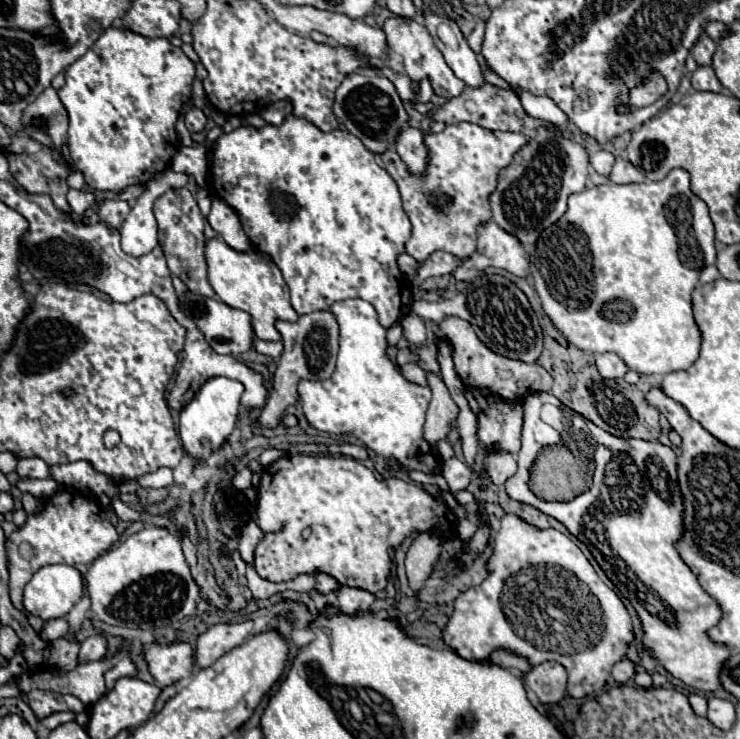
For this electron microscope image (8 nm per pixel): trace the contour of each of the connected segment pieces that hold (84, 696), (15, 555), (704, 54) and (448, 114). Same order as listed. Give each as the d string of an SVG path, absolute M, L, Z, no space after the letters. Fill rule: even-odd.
M117 655L103 657L99 661L77 665L75 671L69 671L67 675L53 675L49 671L45 673L23 673L19 675L19 689L27 693L29 689L47 689L57 693L69 693L79 697L85 705L91 705L99 701L107 689L103 685L103 673L111 667L115 667Z
M63 487L55 495L47 497L43 507L35 513L27 515L27 521L23 527L17 527L7 537L7 565L9 565L9 597L15 609L23 611L35 633L39 635L45 621L27 613L23 607L23 587L33 577L37 569L51 563L91 563L101 553L105 553L109 547L113 547L119 541L119 533L115 527L105 519L99 501L95 495L89 495L85 491Z
M703 31L701 35L699 35L699 39L697 39L697 43L693 45L693 49L691 49L691 53L693 53L693 59L697 61L697 65L709 65L711 63L711 57L713 57L713 53L715 53L715 41Z
M485 83L481 89L465 87L465 91L459 97L453 97L439 111L433 113L433 121L443 121L447 125L469 121L469 123L481 125L485 129L497 129L497 131L521 131L523 129L523 117L525 117L525 111L521 107L519 97L511 91L497 89L489 83Z

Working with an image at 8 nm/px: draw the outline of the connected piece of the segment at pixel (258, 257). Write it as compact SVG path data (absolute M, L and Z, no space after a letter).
M211 239L205 245L205 257L209 267L209 283L215 289L217 297L241 311L247 311L253 317L253 329L257 339L263 341L281 341L279 331L275 329L277 321L295 321L299 315L289 303L289 289L281 277L279 267L271 261L269 255L261 251L239 253L231 249L223 239Z

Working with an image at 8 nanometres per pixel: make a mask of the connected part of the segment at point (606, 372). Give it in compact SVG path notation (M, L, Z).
M601 353L601 355L595 355L595 361L597 361L597 369L599 373L605 377L605 379L619 379L627 373L627 365L619 359L619 355L615 353Z

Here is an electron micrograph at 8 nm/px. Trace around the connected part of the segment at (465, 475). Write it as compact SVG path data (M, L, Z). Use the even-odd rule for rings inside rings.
M451 457L443 463L441 475L445 477L445 481L449 485L449 491L453 495L469 485L469 467L463 465L463 461L459 461L457 457Z

